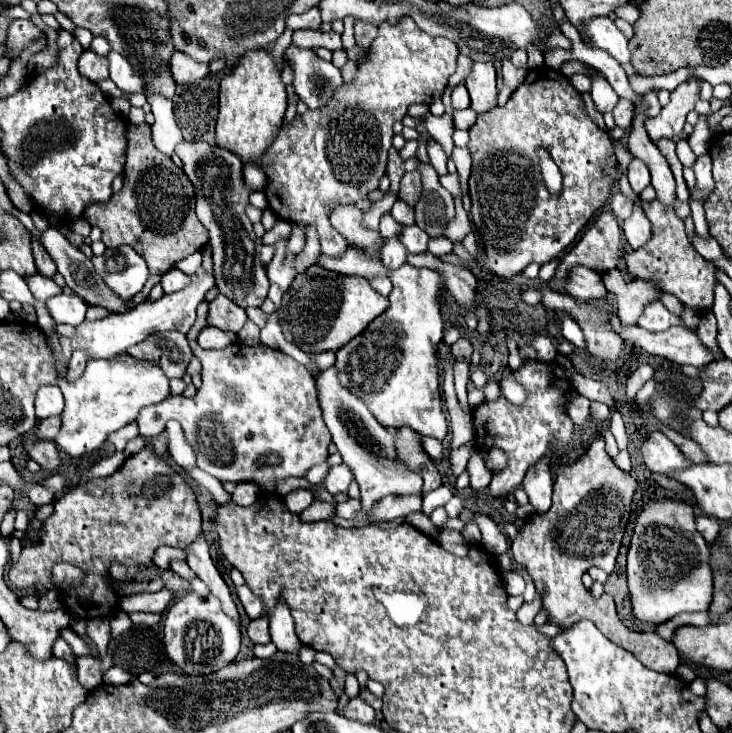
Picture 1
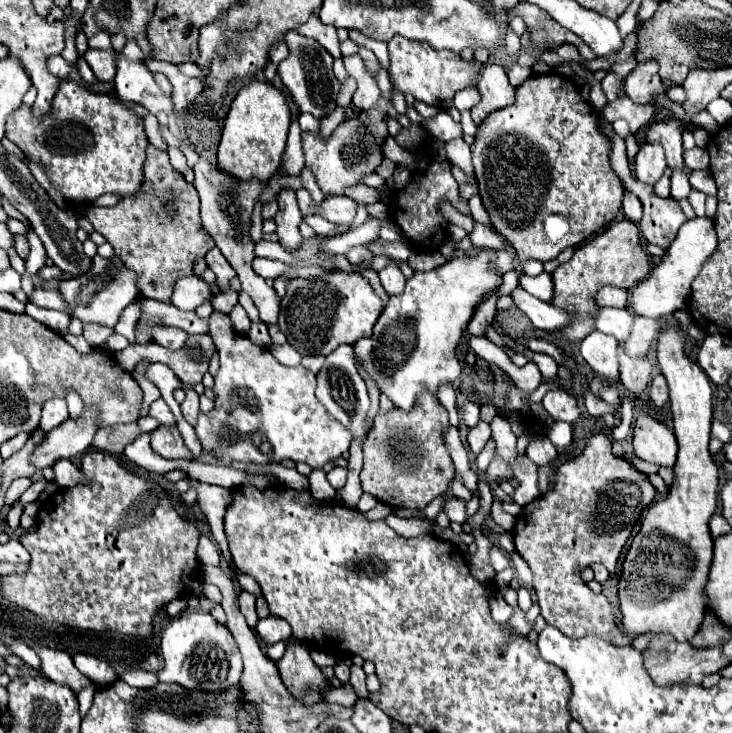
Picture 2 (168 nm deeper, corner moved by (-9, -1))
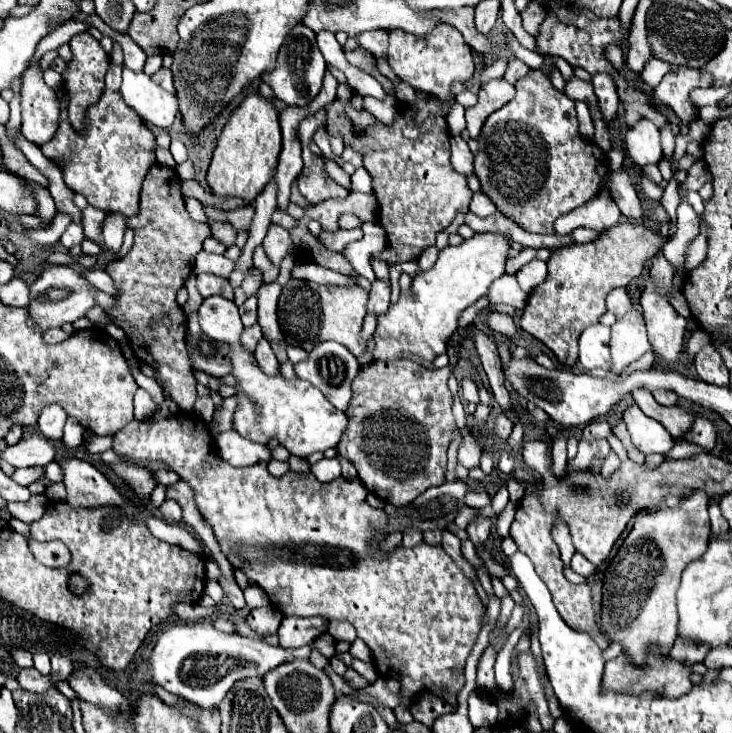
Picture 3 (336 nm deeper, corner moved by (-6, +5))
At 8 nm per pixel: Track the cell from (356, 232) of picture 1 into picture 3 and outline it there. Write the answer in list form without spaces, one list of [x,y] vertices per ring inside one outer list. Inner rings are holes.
[[[303,146],[303,172],[297,178],[297,186],[311,204],[319,204],[327,198],[345,198],[349,194],[343,186],[329,178],[323,158],[315,156],[309,146]]]

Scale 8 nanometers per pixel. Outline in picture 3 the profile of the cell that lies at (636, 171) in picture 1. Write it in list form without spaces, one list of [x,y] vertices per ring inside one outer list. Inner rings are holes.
[[[647,118],[635,122],[633,128],[629,128],[625,134],[625,152],[635,166],[657,164],[663,158],[657,126],[653,126],[653,122]]]

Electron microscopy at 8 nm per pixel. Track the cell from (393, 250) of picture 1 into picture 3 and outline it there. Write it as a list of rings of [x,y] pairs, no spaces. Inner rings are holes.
[[[375,280],[373,288],[369,292],[369,302],[367,302],[367,314],[373,316],[381,316],[385,314],[385,310],[389,308],[389,296],[391,296],[391,288],[389,284]]]

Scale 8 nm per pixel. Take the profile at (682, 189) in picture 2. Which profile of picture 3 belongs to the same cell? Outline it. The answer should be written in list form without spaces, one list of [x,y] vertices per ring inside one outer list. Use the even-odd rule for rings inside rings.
[[[671,126],[661,128],[661,144],[663,144],[663,154],[671,156],[675,148],[675,134],[671,132]]]

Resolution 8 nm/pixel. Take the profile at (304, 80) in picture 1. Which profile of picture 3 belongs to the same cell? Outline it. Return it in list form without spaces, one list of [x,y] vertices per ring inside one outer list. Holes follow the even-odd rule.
[[[297,24],[287,34],[287,38],[279,50],[275,70],[263,74],[261,80],[271,86],[271,90],[275,92],[275,96],[281,102],[285,102],[289,106],[307,106],[319,94],[323,74],[325,74],[325,60],[323,60],[323,54],[319,52],[319,48],[315,44],[315,32],[303,24]]]

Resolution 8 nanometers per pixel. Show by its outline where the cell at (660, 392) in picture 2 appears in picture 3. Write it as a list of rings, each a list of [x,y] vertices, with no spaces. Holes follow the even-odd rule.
[[[655,390],[653,392],[653,398],[659,402],[659,404],[665,404],[665,406],[673,406],[677,402],[677,394],[671,392],[671,390]]]

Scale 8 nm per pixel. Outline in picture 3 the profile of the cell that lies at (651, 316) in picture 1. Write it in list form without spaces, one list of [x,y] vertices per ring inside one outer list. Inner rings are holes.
[[[639,310],[629,312],[623,320],[611,326],[611,372],[621,374],[647,350],[651,350],[651,346]]]

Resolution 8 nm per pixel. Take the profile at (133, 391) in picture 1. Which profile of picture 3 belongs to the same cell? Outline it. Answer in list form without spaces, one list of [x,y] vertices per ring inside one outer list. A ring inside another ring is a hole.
[[[31,436],[27,440],[19,440],[13,446],[7,446],[1,452],[1,458],[13,468],[47,466],[55,458],[55,444],[43,436]]]

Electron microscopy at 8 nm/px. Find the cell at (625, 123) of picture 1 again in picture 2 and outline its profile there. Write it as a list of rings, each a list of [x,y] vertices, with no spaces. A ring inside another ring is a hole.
[[[654,60],[638,64],[624,80],[624,92],[634,104],[652,104],[658,108],[656,96],[666,92],[658,76],[658,64]]]

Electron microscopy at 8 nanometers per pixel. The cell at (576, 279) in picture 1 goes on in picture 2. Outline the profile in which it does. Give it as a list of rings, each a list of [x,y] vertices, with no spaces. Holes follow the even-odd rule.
[[[604,286],[596,294],[596,304],[598,306],[614,306],[614,308],[626,308],[628,292],[616,286]]]

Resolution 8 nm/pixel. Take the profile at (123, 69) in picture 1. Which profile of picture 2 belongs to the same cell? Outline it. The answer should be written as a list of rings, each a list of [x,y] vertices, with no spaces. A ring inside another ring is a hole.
[[[120,54],[114,88],[122,100],[142,104],[150,114],[162,110],[168,114],[172,112],[172,100],[162,94],[160,86],[154,80],[154,74],[146,68],[144,62],[130,62]]]

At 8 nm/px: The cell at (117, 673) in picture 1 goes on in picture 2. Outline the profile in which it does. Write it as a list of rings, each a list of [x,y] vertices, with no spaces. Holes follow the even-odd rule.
[[[132,670],[132,672],[128,672],[128,684],[130,686],[148,688],[148,686],[154,686],[156,682],[158,682],[156,674],[150,674],[150,672],[144,672],[144,670]]]

